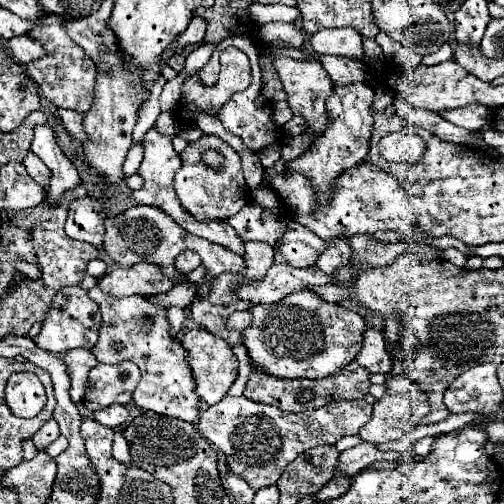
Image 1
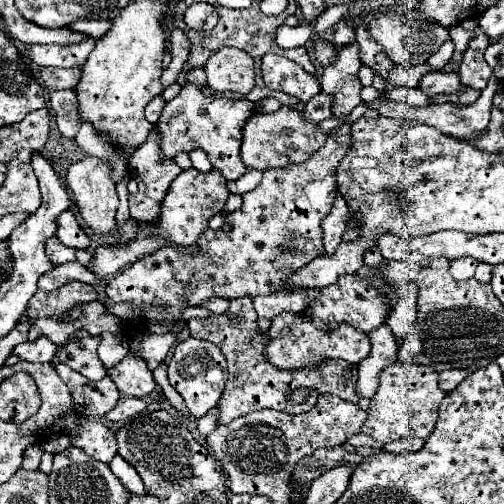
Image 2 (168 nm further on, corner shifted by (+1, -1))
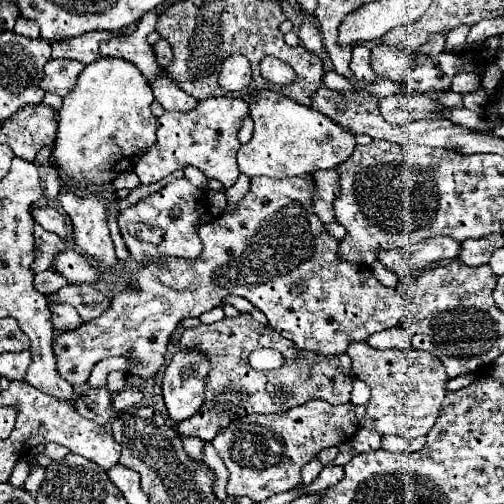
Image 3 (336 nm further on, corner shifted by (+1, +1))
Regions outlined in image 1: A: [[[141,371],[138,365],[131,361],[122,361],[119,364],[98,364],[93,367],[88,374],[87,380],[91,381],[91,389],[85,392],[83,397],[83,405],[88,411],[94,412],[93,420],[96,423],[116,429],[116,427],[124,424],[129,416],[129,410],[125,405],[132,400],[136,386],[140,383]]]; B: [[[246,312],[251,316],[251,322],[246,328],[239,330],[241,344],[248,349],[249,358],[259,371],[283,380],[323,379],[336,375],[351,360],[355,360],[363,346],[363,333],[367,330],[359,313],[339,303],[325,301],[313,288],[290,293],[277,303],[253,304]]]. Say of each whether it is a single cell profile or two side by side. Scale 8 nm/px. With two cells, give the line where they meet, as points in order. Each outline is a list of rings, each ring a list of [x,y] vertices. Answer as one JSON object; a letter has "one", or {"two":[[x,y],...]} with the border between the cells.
{"A":{"two":[[124,406],[117,403],[100,408],[94,412]]},"B":"one"}

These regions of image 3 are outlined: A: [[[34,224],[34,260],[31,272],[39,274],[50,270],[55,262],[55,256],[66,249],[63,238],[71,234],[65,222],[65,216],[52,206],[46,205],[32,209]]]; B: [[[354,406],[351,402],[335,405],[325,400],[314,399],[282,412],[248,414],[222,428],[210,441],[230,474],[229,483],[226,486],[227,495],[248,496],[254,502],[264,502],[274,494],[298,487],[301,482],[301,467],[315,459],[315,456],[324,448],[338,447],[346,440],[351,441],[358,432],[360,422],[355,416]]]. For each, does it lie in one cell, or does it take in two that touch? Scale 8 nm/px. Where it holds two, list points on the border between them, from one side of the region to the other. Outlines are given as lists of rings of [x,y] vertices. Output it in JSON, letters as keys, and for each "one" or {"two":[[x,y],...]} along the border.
{"A":{"two":[[35,223],[37,222],[45,229],[53,231],[62,239]]},"B":"one"}

